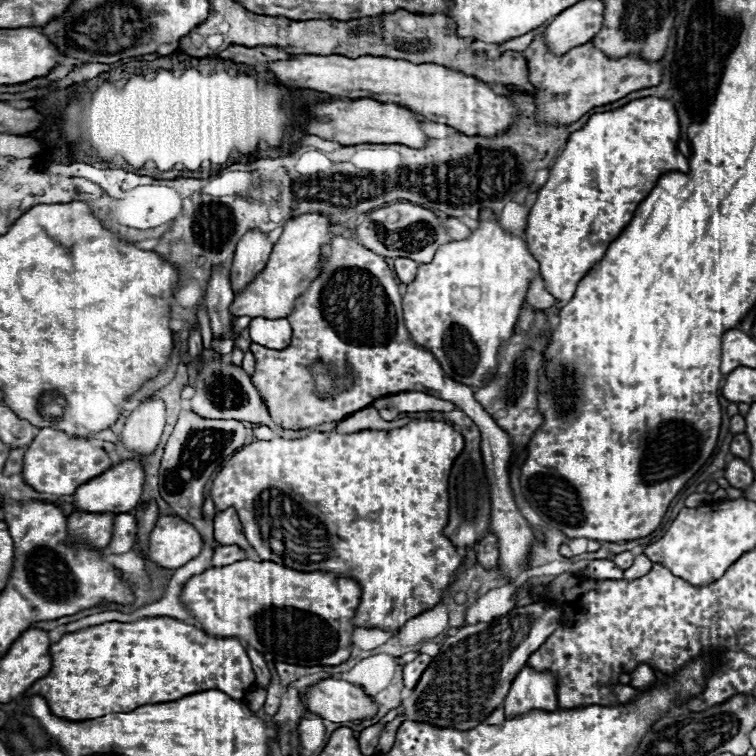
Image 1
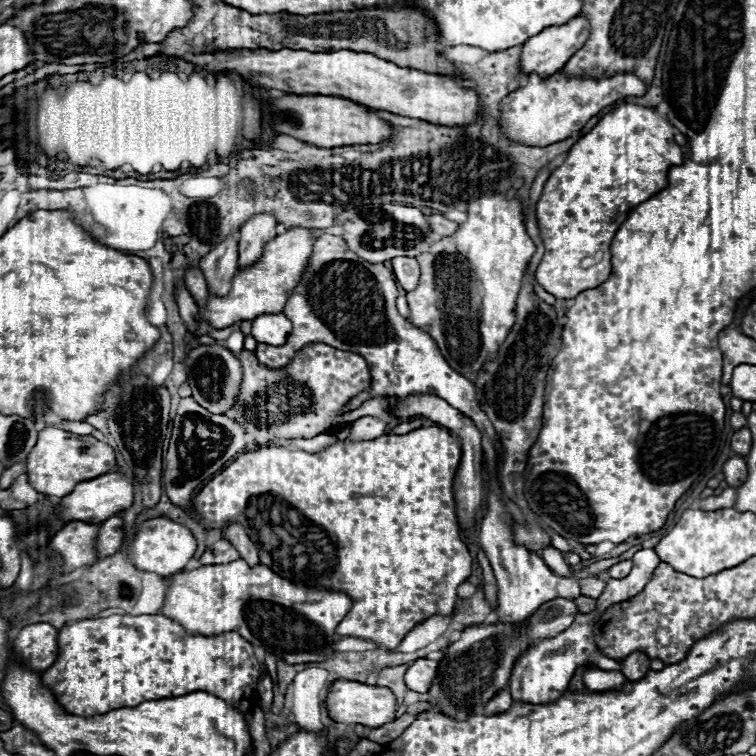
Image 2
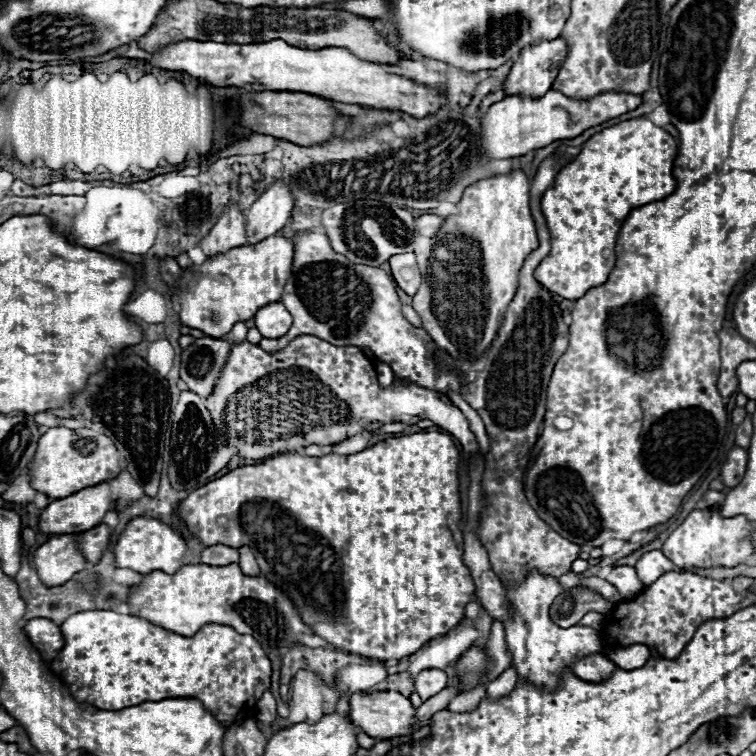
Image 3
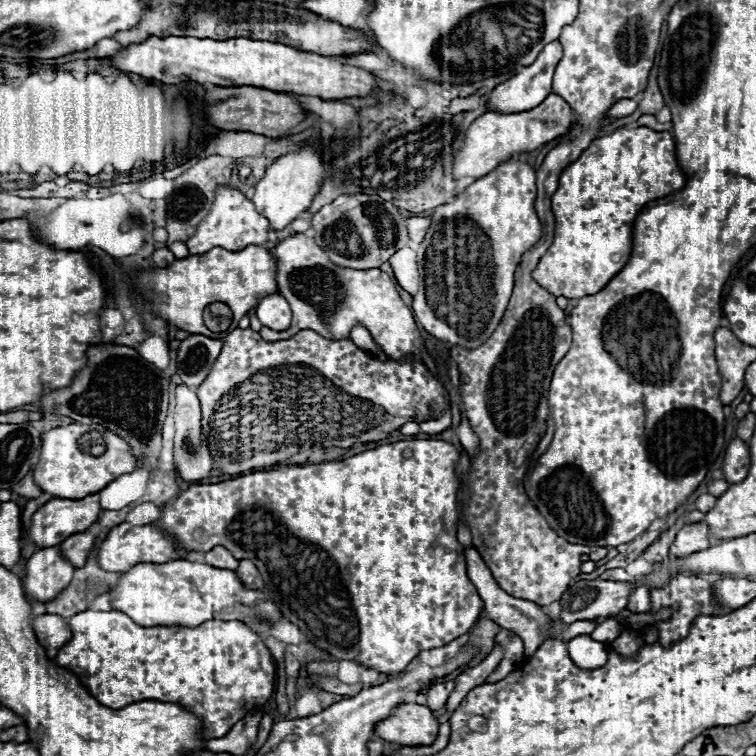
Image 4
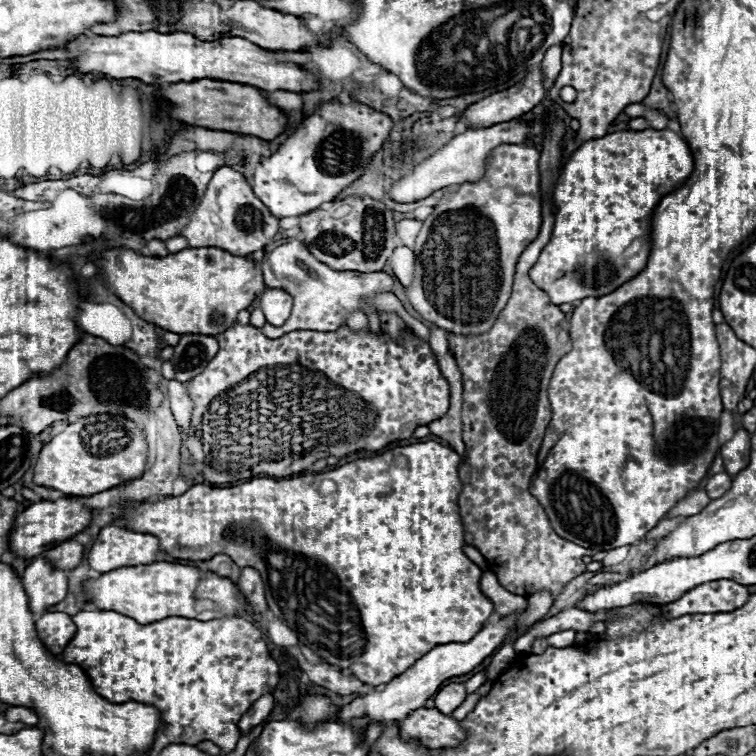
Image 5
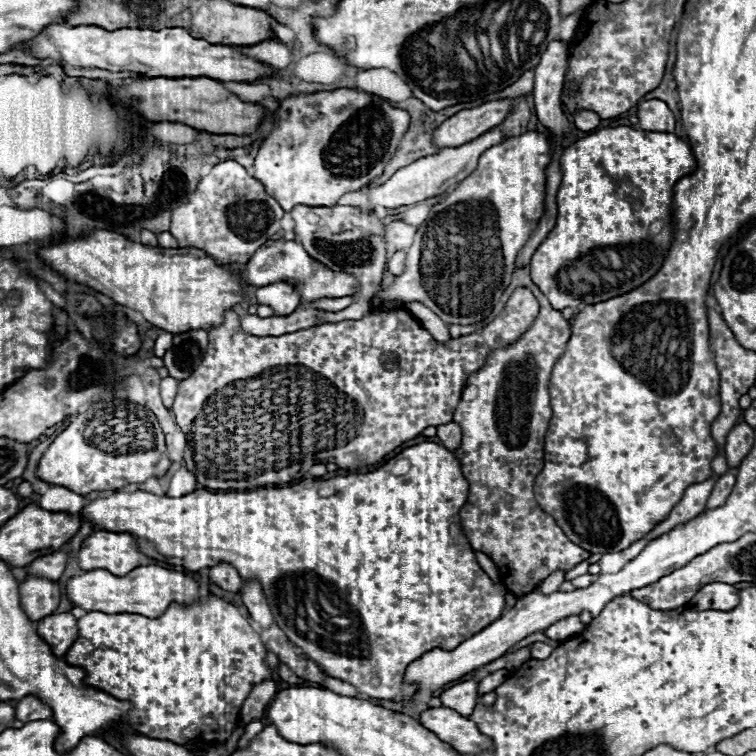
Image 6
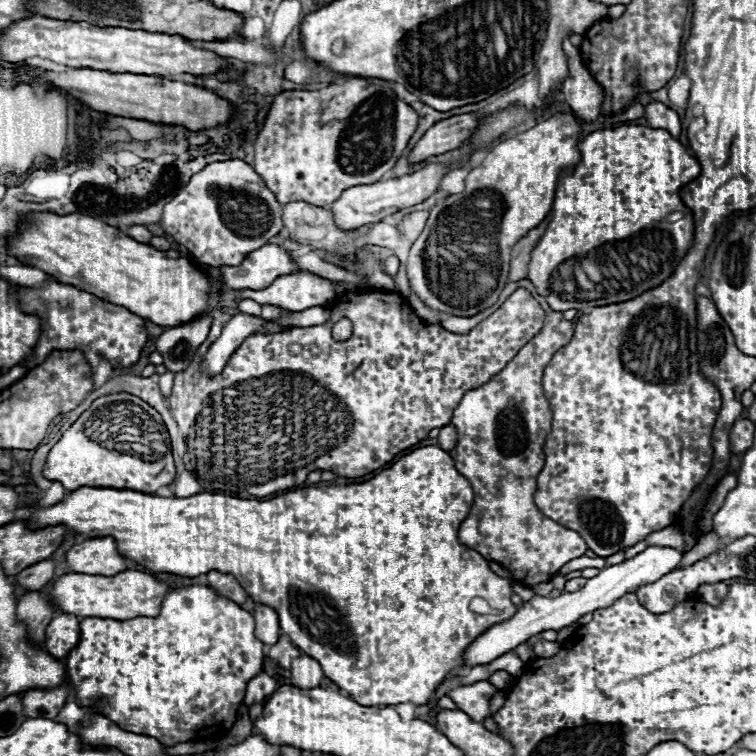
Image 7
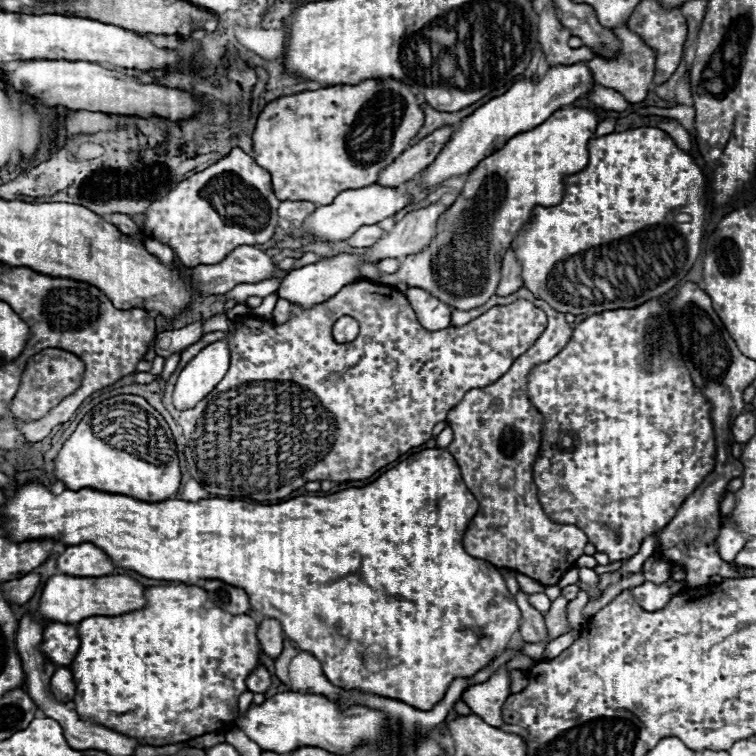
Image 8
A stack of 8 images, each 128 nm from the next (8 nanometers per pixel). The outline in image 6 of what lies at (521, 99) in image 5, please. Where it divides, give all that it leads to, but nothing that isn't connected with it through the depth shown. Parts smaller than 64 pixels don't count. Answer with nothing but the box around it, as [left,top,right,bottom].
[432,100,512,148]

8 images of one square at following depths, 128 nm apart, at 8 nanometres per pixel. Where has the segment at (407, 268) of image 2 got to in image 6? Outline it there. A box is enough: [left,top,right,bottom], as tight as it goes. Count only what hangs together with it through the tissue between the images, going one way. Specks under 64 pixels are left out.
[388,252,406,276]

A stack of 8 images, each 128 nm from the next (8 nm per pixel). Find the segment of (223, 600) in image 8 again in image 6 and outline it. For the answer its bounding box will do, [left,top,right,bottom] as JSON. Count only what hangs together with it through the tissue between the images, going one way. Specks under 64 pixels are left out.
[210,562,244,592]

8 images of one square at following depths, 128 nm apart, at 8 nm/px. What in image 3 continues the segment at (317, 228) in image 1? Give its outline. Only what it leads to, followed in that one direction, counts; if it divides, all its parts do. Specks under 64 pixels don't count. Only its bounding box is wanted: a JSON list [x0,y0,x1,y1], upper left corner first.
[174,236,292,338]

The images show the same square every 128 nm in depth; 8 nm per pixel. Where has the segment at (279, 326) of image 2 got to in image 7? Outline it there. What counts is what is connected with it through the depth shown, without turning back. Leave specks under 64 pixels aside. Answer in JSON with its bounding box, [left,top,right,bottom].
[236,270,334,312]

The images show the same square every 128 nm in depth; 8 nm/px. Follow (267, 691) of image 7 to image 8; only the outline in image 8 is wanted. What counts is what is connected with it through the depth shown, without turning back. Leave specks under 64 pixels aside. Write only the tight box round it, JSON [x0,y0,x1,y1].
[246,666,270,692]

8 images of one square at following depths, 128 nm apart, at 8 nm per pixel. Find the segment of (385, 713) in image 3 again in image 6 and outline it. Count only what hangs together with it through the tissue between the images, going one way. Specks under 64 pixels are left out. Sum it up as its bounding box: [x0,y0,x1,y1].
[420,708,492,754]

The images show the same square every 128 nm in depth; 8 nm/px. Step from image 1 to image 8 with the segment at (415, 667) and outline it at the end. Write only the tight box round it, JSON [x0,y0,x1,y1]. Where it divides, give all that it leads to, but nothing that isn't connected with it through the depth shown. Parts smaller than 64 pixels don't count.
[462,664,510,726]

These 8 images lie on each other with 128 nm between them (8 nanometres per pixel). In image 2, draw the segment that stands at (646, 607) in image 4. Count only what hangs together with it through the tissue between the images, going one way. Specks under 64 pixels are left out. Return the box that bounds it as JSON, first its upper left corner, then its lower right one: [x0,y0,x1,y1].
[608,560,632,580]

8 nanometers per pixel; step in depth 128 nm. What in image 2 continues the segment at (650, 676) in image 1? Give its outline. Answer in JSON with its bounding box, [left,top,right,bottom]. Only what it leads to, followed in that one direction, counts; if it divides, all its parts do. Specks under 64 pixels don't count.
[620,652,650,680]

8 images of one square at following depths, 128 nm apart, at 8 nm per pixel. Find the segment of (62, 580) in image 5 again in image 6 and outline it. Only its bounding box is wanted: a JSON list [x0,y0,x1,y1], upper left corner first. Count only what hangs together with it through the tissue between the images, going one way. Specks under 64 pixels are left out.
[20,576,60,622]

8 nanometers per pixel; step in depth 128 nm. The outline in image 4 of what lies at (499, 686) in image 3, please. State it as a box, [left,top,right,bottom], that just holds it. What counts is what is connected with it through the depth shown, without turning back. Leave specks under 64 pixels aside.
[466,548,548,658]

